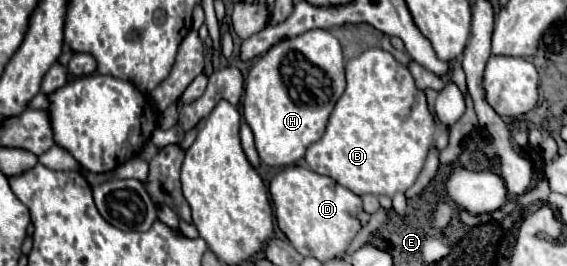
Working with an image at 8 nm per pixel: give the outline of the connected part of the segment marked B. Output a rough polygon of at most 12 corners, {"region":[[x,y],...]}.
{"region":[[388,51],[346,63],[312,171],[356,195],[416,181],[434,115]]}

